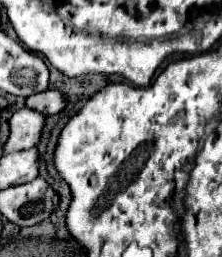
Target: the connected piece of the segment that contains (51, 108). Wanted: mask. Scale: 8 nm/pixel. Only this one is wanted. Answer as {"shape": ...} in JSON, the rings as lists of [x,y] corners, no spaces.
{"shape":[[[48,89],[44,93],[30,95],[26,105],[30,109],[36,109],[36,111],[44,113],[44,115],[56,115],[56,113],[60,113],[66,107],[66,95],[62,95],[60,91]]]}

